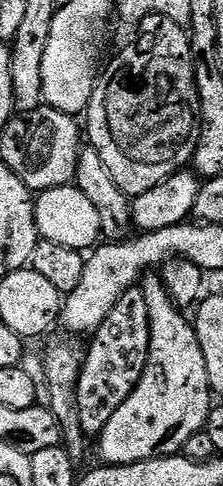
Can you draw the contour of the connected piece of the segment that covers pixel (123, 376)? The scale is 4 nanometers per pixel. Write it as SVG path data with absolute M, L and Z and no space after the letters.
M139 287L132 288L110 310L102 326L91 337L92 345L87 345L84 353L84 369L78 378L78 411L82 430L88 438L99 437L100 432L114 418L114 410L130 398L136 383L142 378L148 361L148 315L144 309L144 299Z

